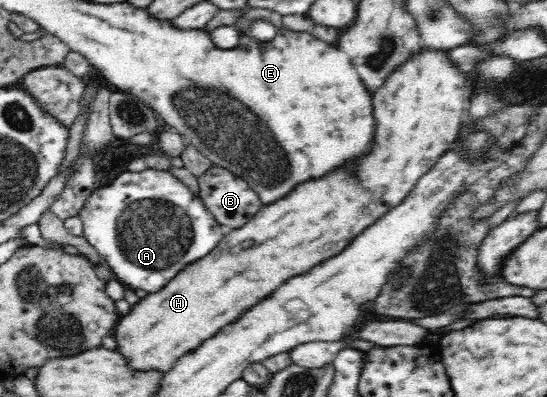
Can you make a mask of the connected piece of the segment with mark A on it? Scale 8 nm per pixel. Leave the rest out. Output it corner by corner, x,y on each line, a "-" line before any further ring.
153,168
122,173
108,187
95,190
86,198
78,216
83,225
83,236
104,258
114,277
129,289
144,289
148,294
160,291
187,265
206,257
226,234
226,229
215,220
203,199
186,183
169,171

